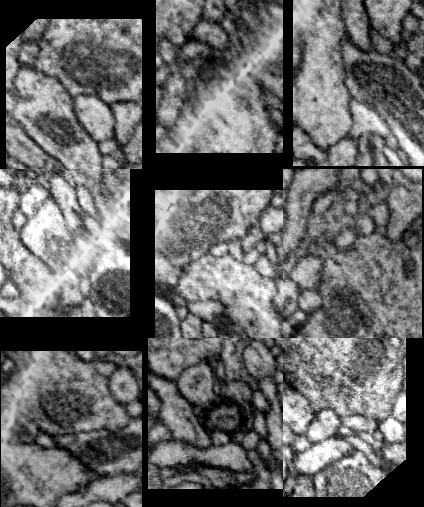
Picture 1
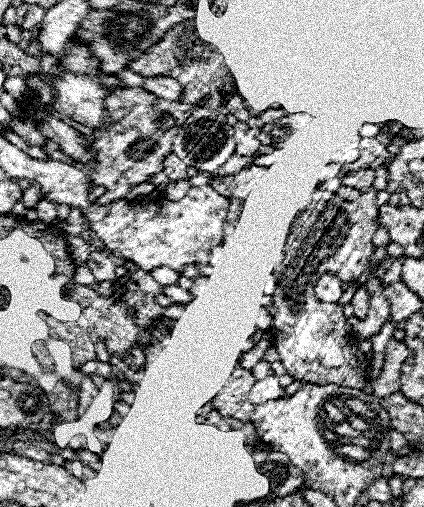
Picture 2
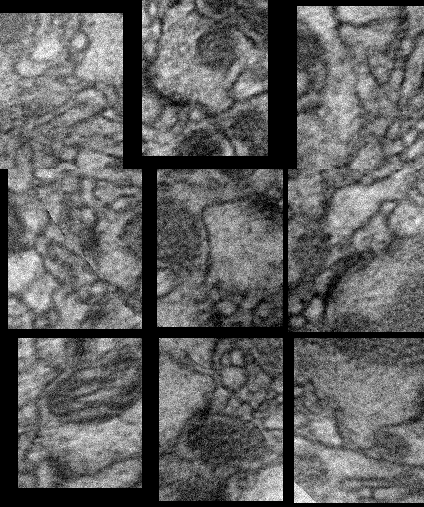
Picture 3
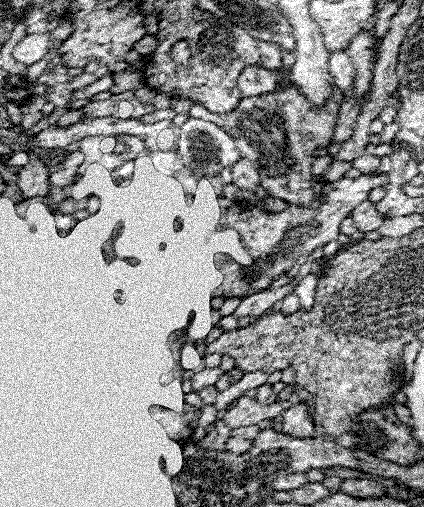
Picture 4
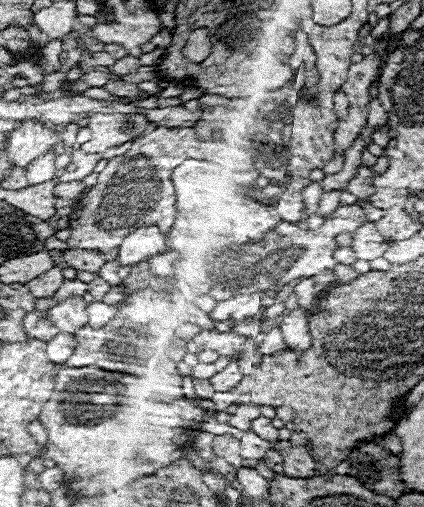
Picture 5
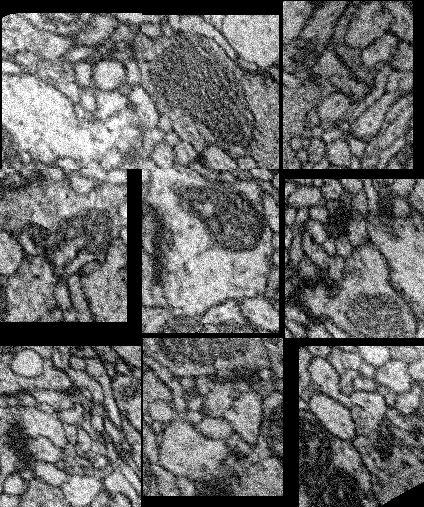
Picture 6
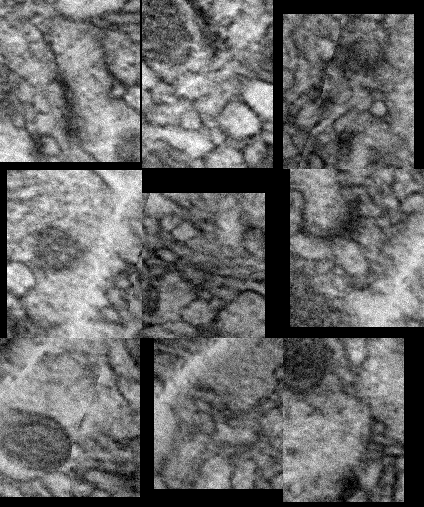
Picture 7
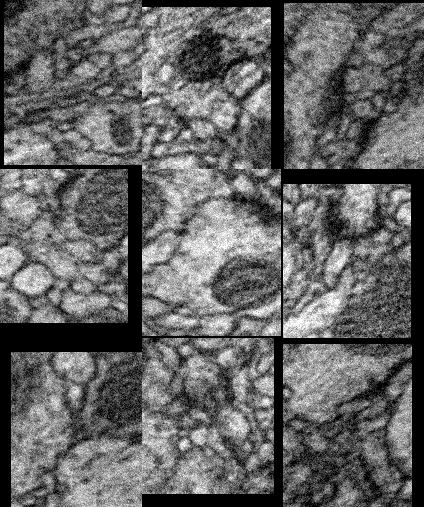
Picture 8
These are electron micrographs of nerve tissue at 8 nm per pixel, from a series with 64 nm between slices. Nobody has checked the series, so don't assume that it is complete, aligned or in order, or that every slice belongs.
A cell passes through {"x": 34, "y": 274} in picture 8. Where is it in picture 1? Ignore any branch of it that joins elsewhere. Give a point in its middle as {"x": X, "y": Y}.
{"x": 127, "y": 114}

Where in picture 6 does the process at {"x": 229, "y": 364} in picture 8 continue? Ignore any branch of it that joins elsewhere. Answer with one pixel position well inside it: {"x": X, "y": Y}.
{"x": 318, "y": 213}

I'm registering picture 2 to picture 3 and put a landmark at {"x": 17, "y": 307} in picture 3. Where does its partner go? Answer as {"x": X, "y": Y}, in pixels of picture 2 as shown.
{"x": 423, "y": 317}

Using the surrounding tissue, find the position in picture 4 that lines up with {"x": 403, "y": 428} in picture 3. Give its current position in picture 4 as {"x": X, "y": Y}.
{"x": 377, "y": 413}

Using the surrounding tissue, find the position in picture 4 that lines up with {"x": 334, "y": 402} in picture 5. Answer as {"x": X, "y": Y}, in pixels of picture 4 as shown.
{"x": 338, "y": 364}

